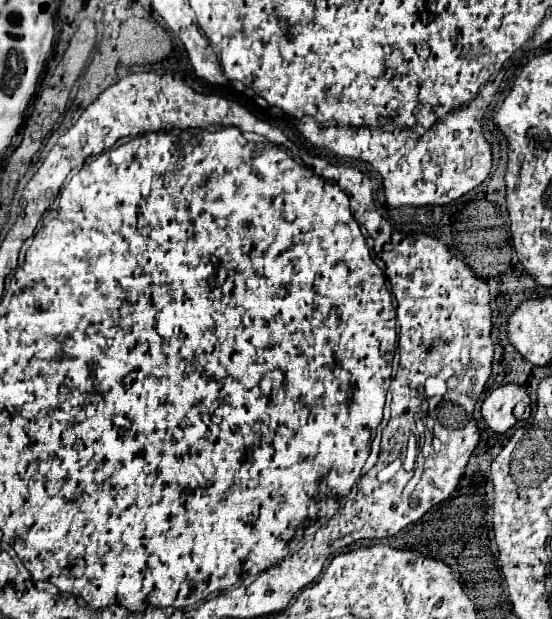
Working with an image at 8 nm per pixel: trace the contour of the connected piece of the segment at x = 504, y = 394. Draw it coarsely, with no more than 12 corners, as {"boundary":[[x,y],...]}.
{"boundary":[[519,384],[489,392],[481,414],[493,432],[531,416]]}

